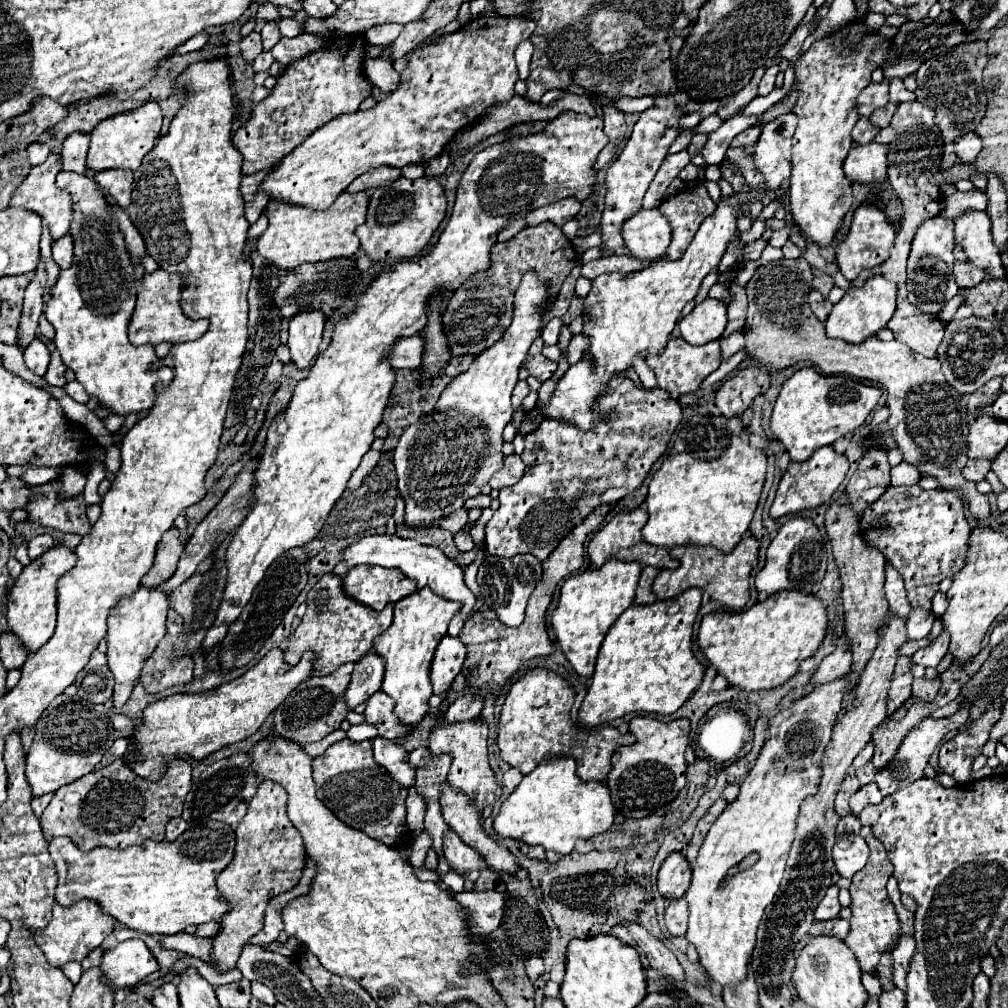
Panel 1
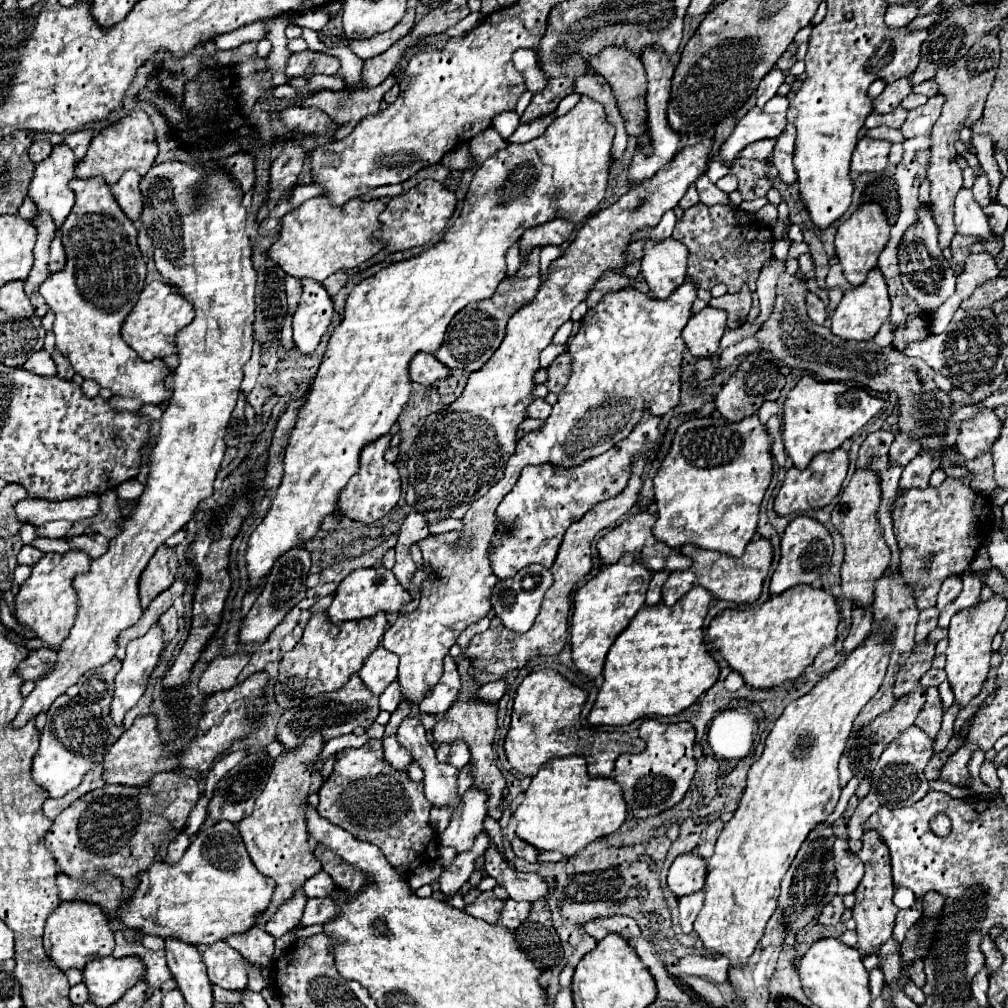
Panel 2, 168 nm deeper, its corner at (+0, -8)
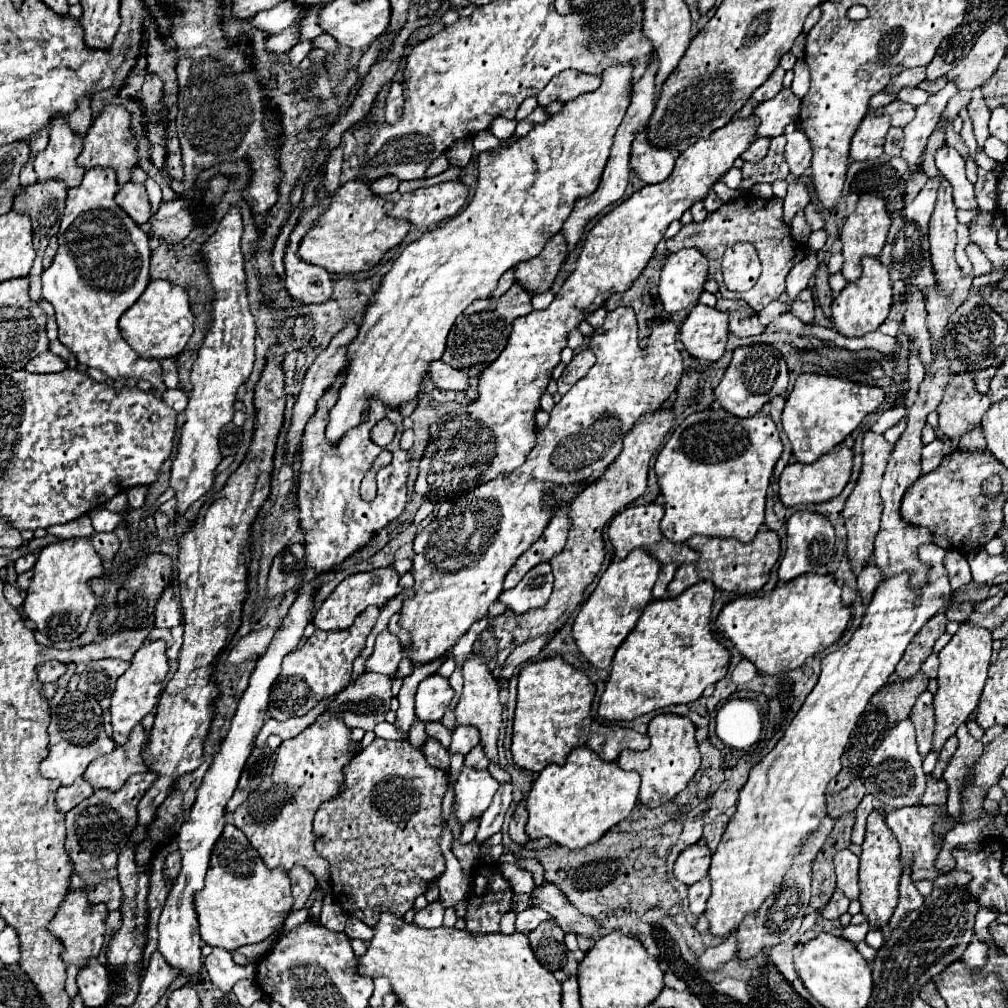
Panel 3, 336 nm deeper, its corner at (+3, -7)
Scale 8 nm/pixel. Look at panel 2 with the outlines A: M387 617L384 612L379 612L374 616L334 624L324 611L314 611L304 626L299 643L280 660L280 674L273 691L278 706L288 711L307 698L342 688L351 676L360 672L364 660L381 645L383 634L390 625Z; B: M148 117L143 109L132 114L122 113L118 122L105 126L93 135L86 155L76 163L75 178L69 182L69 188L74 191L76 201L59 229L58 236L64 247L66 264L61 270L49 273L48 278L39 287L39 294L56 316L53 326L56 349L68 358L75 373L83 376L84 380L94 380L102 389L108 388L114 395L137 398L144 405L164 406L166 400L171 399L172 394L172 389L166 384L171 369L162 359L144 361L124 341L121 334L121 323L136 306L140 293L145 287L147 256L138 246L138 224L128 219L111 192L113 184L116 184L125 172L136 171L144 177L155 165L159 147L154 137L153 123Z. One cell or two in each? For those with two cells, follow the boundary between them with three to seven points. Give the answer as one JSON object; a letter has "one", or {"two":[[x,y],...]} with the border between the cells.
{"A":"one","B":{"two":[[75,177],[91,178],[99,175],[111,186]]}}

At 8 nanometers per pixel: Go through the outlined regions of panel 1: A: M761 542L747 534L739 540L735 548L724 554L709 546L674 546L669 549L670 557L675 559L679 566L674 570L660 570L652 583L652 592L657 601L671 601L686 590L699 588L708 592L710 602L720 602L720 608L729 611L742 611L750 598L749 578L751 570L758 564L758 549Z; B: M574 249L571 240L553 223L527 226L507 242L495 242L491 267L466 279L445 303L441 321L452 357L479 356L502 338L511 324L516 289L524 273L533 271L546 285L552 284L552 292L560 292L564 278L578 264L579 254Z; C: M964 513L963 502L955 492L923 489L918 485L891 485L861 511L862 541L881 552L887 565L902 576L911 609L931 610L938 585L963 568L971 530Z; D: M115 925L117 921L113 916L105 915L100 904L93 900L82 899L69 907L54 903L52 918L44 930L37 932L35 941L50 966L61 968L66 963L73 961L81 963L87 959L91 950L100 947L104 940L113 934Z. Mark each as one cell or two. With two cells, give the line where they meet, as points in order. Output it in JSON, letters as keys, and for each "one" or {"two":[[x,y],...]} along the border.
{"A":"one","B":"one","C":"one","D":"one"}

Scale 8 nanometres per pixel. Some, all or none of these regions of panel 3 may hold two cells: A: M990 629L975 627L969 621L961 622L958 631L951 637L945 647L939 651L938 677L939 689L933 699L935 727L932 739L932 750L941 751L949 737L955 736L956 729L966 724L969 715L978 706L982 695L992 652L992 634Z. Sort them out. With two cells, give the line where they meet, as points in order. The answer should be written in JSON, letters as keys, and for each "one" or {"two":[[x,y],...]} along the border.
{"A":"one"}

